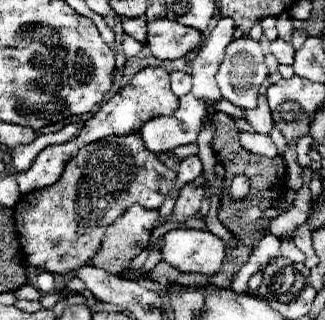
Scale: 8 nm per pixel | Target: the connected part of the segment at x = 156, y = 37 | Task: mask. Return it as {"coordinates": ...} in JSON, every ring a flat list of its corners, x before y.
{"coordinates":[[161,18,147,24,147,44,153,56,173,60,195,50,201,44,201,32]]}

